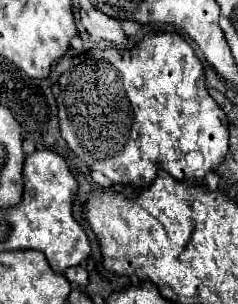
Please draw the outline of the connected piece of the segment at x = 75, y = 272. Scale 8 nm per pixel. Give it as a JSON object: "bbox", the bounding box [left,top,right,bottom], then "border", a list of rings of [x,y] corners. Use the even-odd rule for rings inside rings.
{"bbox":[64,265,88,287],"border":[[[82,265],[66,269],[66,271],[64,271],[64,277],[66,277],[72,285],[80,285],[80,287],[84,287],[84,285],[88,283],[88,273],[86,273],[86,269],[84,269]]]}

